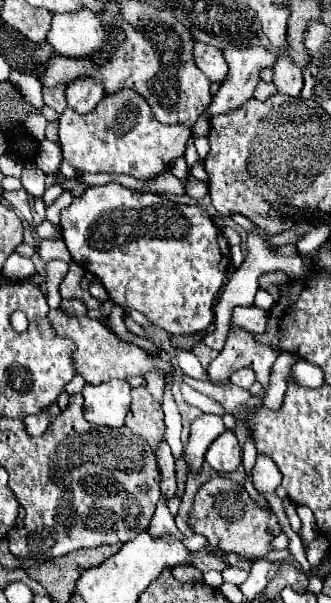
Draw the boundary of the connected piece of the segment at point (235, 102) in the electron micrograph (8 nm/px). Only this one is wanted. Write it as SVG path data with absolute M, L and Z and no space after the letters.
M226 46L222 52L230 66L230 78L220 86L218 94L212 98L210 110L206 110L208 116L234 110L242 106L246 100L250 100L260 80L260 68L272 66L272 62L276 60L276 56L270 54L266 48L240 50L234 46Z

